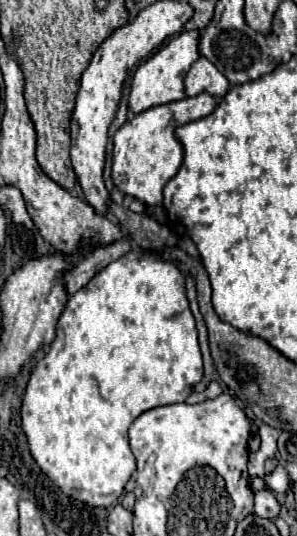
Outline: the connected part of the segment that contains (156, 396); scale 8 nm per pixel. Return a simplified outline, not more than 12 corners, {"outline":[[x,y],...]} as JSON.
{"outline":[[133,249],[69,297],[23,431],[113,505],[129,425],[203,379],[183,273]]}

